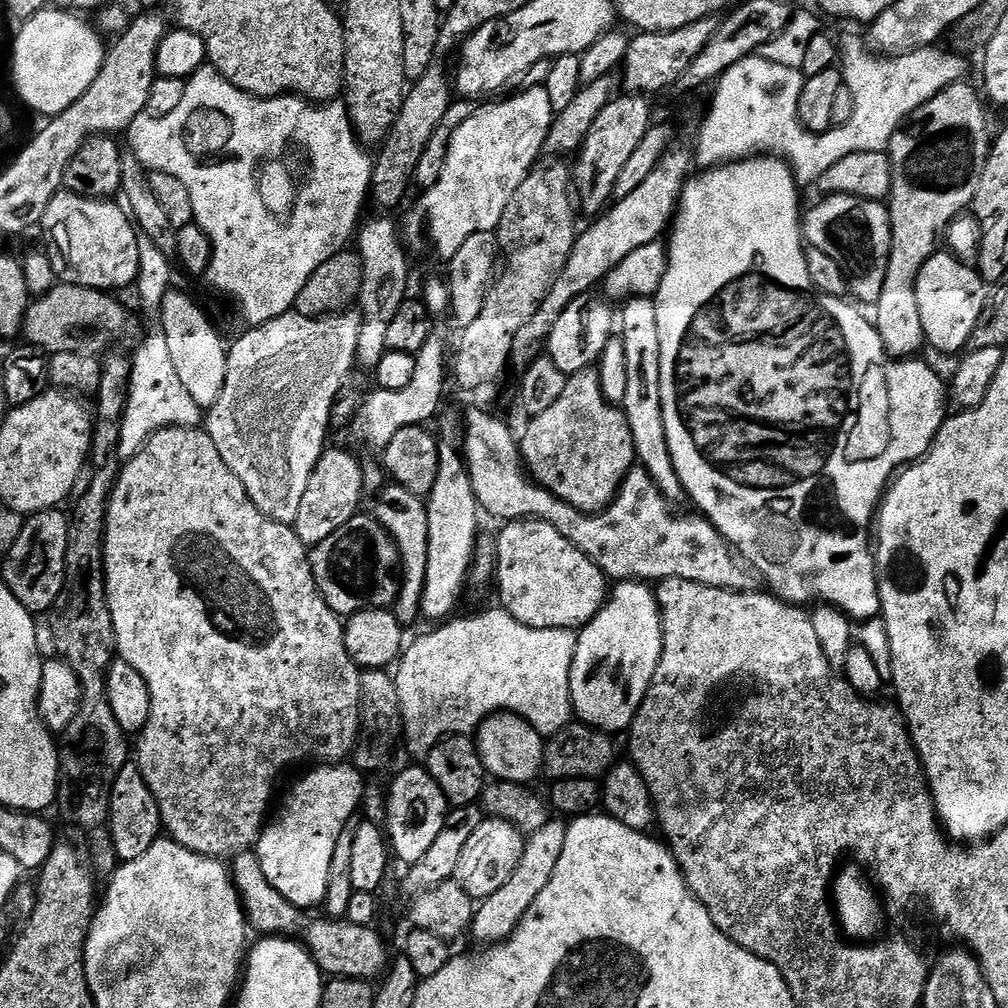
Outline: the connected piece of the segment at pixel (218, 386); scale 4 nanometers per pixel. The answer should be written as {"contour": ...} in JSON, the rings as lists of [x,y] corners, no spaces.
{"contour":[[[169,290],[160,311],[160,323],[166,330],[166,343],[170,349],[170,358],[174,361],[174,370],[178,370],[178,379],[186,386],[190,398],[198,402],[201,410],[213,408],[222,394],[228,369],[228,348],[226,340],[216,333],[208,316],[184,292]]]}

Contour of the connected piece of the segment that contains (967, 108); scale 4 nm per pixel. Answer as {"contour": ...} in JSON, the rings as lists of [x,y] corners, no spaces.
{"contour":[[[957,82],[951,84],[949,88],[943,88],[934,98],[930,98],[930,102],[926,102],[917,112],[912,113],[910,119],[898,131],[892,135],[890,145],[890,159],[892,161],[892,194],[890,203],[887,205],[888,217],[892,223],[892,249],[890,250],[890,258],[886,266],[886,286],[882,286],[882,298],[878,298],[878,302],[874,305],[874,323],[878,334],[880,335],[880,343],[892,356],[912,356],[920,347],[925,347],[926,341],[924,331],[922,330],[922,314],[918,314],[918,294],[916,293],[916,283],[918,282],[918,274],[922,270],[922,266],[926,266],[926,262],[932,255],[938,251],[939,242],[947,233],[949,224],[956,219],[957,216],[967,213],[974,202],[974,194],[978,194],[978,182],[982,182],[982,170],[986,170],[986,162],[992,153],[992,141],[994,139],[994,128],[992,132],[992,124],[988,121],[988,112],[984,109],[986,100],[979,91],[976,92],[968,85],[968,82]]]}

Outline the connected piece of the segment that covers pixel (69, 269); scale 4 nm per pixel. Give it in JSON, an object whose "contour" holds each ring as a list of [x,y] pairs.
{"contour":[[[67,190],[57,192],[42,221],[48,239],[46,253],[57,281],[83,288],[116,290],[135,285],[138,278],[138,229],[115,199],[95,200]]]}

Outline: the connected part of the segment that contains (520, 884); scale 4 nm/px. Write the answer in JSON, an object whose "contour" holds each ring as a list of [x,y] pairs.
{"contour":[[[552,818],[542,830],[531,833],[524,845],[524,853],[506,886],[485,900],[479,901],[472,918],[470,936],[473,936],[480,946],[495,946],[504,942],[512,935],[516,927],[522,922],[526,910],[534,906],[534,898],[542,894],[546,882],[550,882],[550,874],[554,874],[554,866],[558,866],[558,858],[562,858],[562,846],[566,846],[568,824],[563,819]]]}

